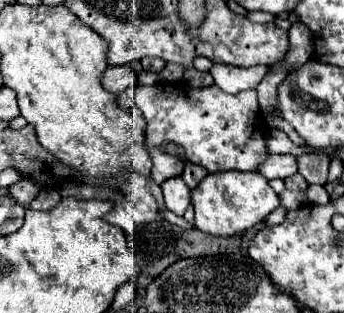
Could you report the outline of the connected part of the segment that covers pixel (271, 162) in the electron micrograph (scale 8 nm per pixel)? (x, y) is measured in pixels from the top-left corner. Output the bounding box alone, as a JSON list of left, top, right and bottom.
[259,155,297,179]

